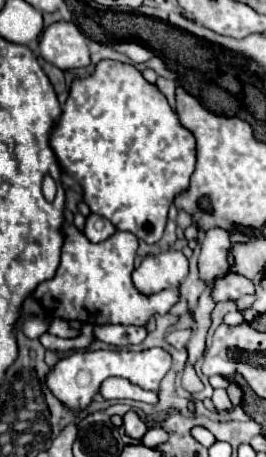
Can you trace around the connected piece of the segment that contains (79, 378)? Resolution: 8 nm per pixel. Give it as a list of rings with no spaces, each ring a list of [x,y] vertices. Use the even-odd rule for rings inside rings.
[[[102,349],[102,350],[77,350],[71,353],[69,357],[63,357],[55,369],[47,375],[47,385],[51,389],[51,393],[63,401],[67,407],[71,409],[85,409],[93,395],[99,391],[99,385],[107,379],[107,377],[123,377],[129,379],[131,383],[149,389],[149,391],[157,391],[161,379],[165,377],[165,373],[171,367],[171,357],[167,351],[163,349],[149,349],[149,351],[141,351],[135,353],[127,349]]]

